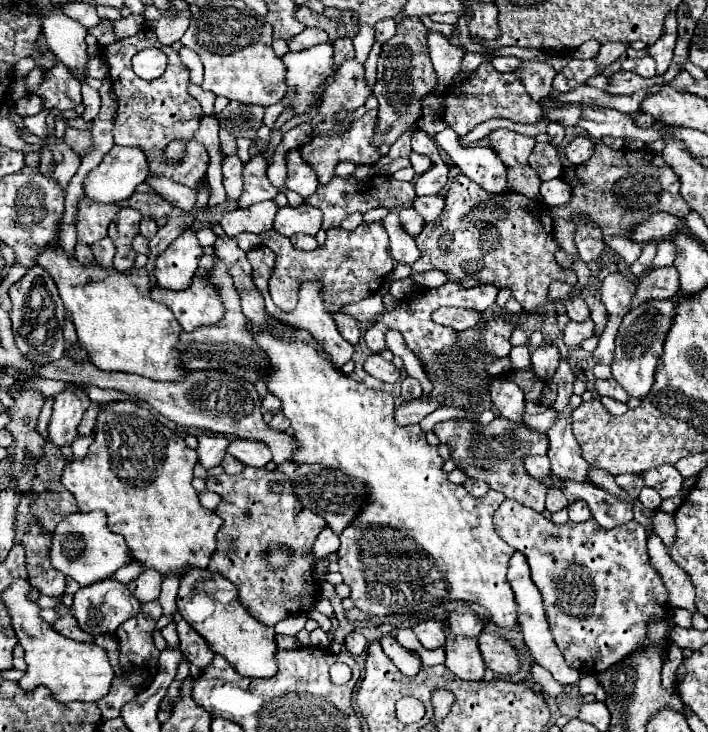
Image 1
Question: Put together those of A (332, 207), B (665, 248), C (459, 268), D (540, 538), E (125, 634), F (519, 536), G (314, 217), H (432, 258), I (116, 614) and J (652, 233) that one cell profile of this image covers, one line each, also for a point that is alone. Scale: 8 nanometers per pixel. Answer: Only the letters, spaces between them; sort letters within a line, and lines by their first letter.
A
B
C H
D F
E
G
I
J

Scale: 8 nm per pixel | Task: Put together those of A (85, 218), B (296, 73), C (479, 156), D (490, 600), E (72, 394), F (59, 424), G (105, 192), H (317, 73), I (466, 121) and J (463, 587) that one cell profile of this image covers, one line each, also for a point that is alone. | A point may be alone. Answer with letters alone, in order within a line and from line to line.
A
B H
C
D J
E F
G
I

